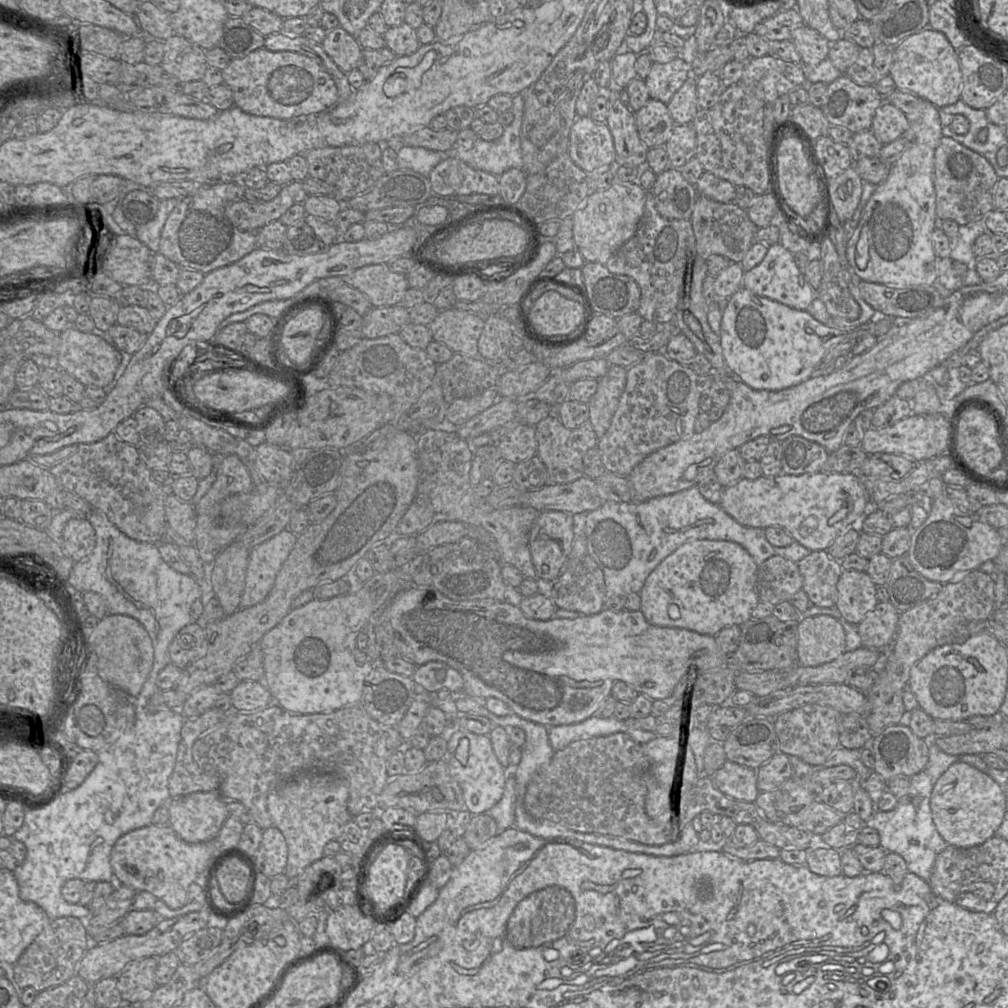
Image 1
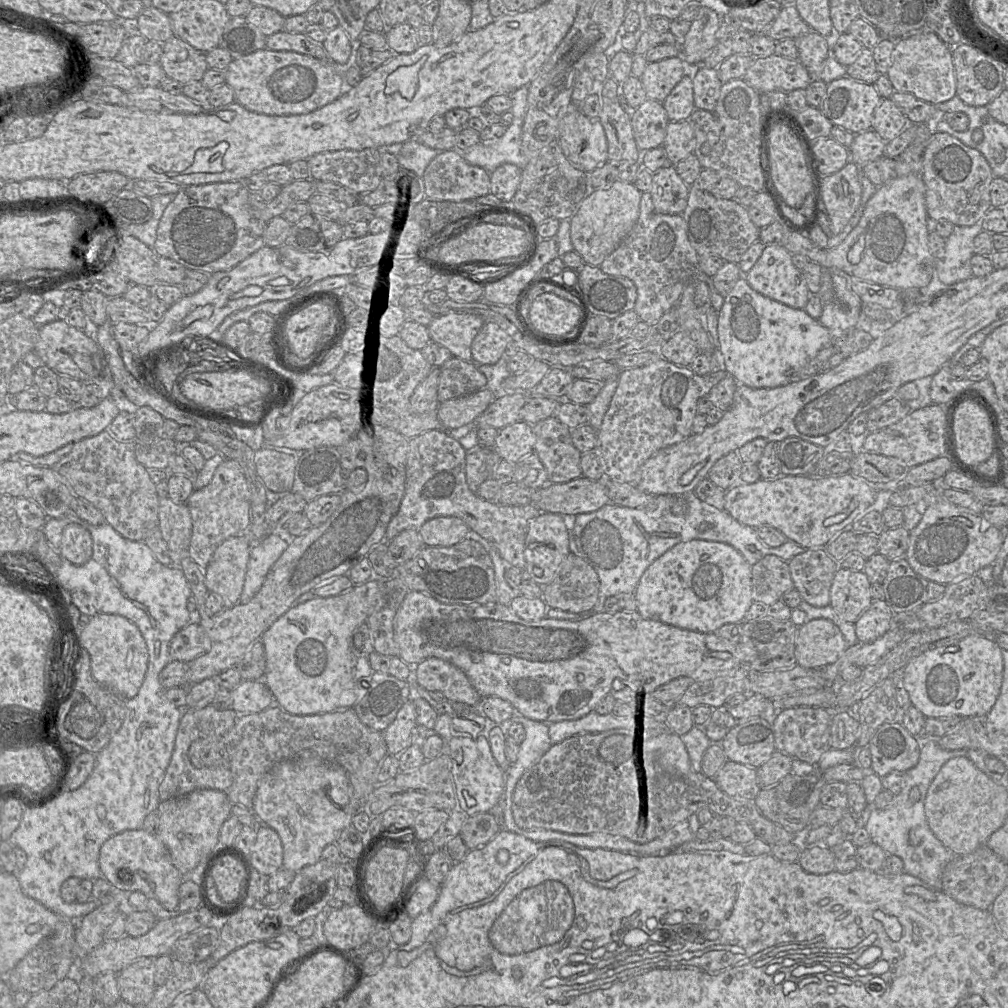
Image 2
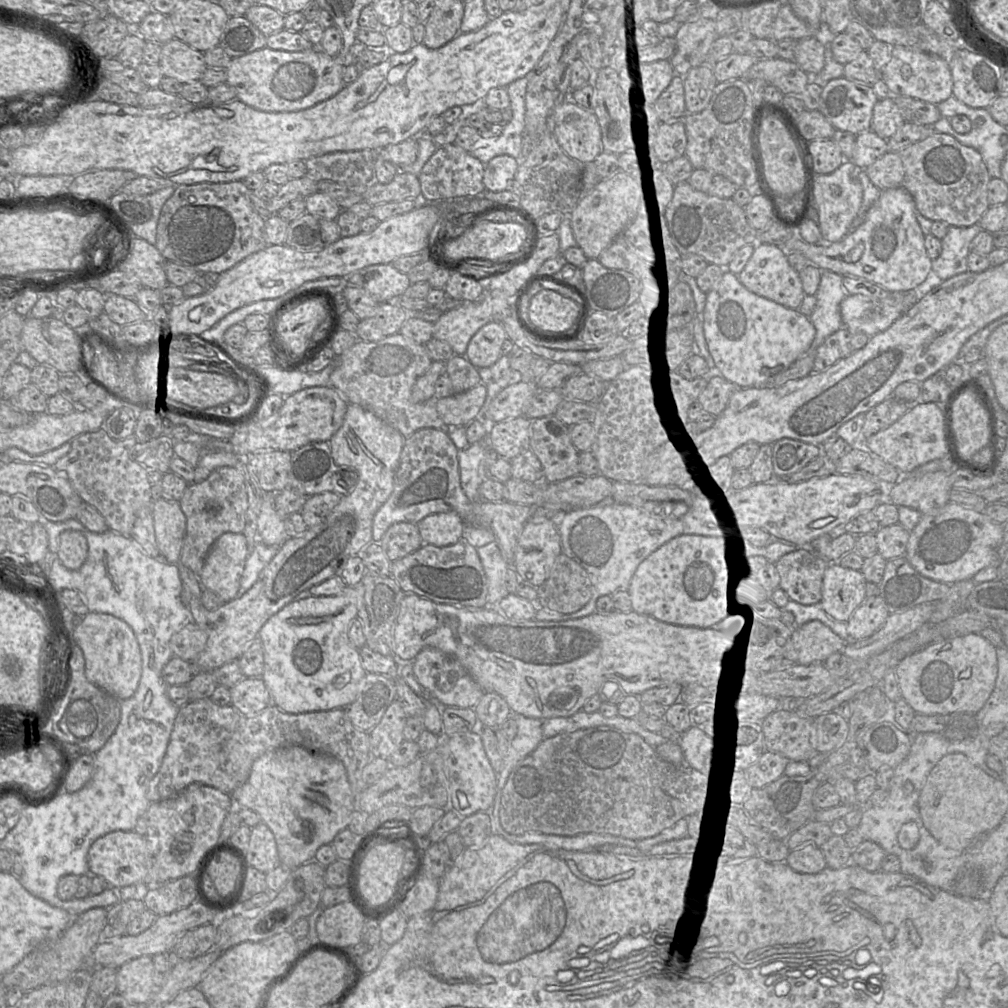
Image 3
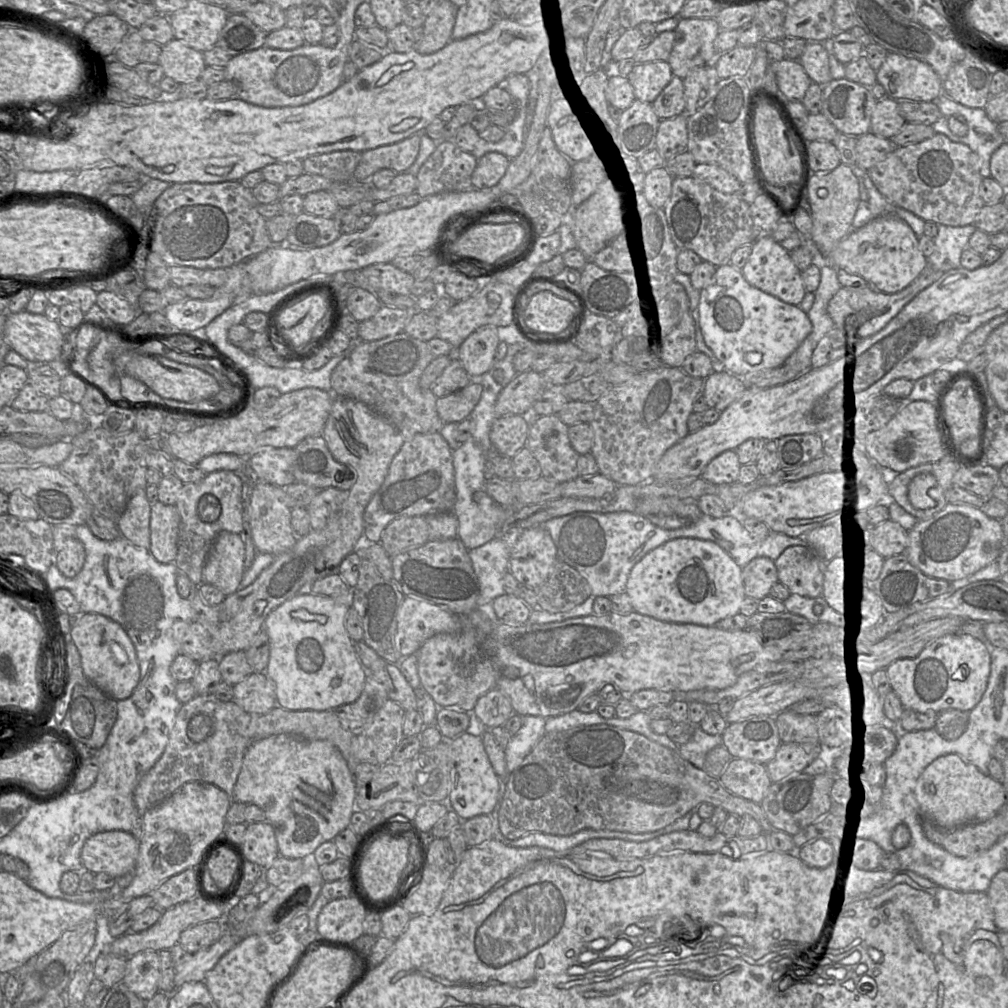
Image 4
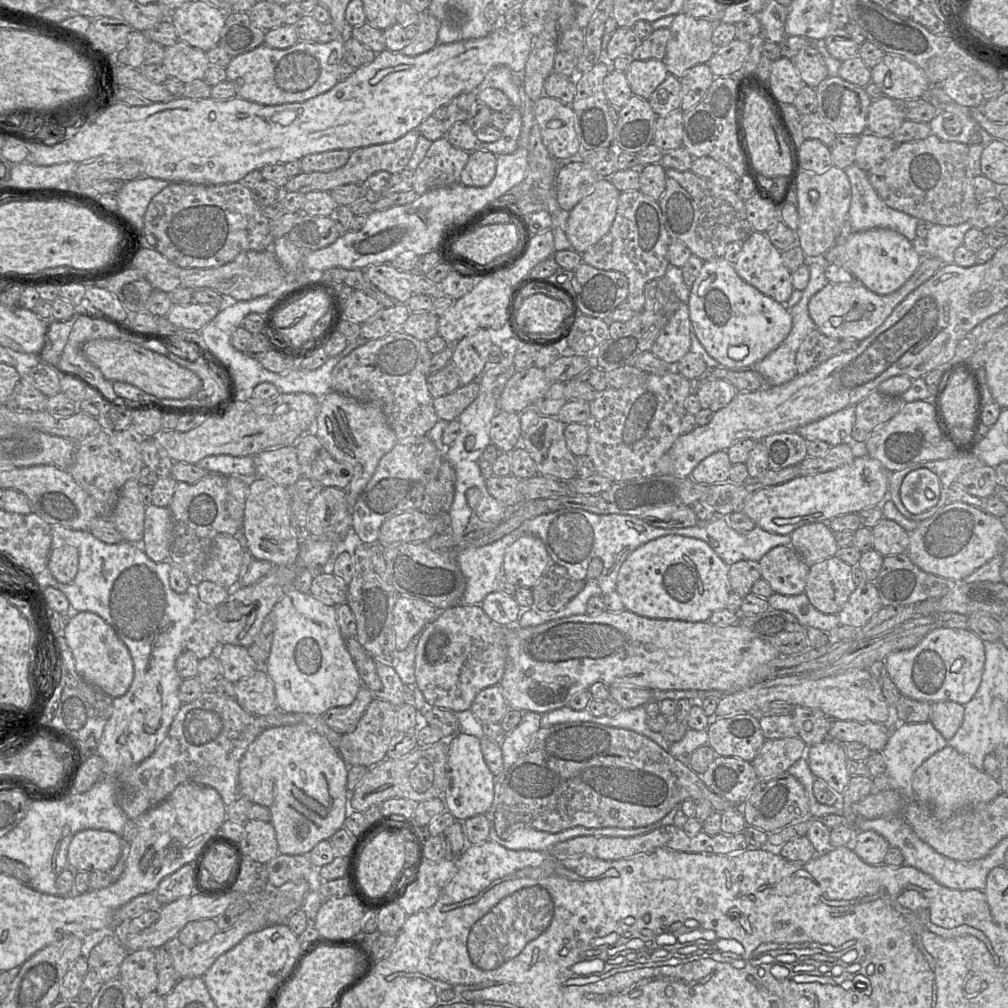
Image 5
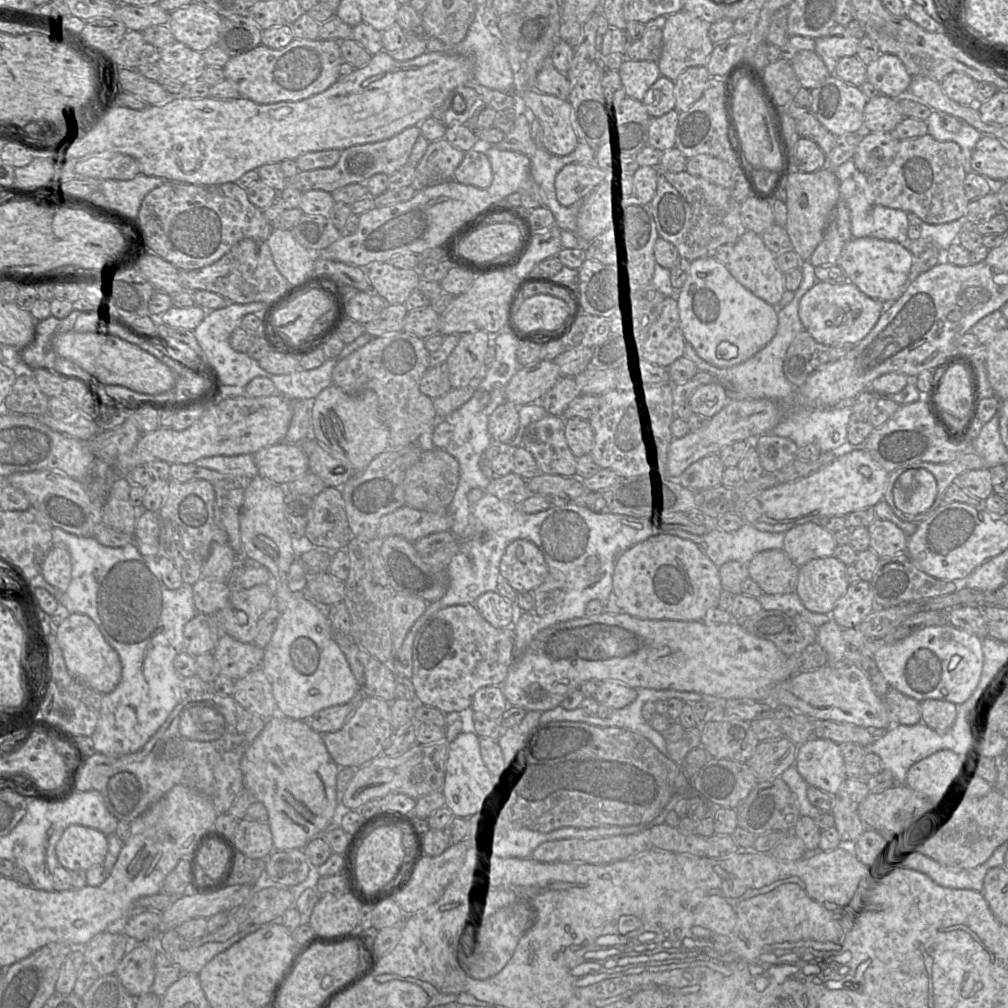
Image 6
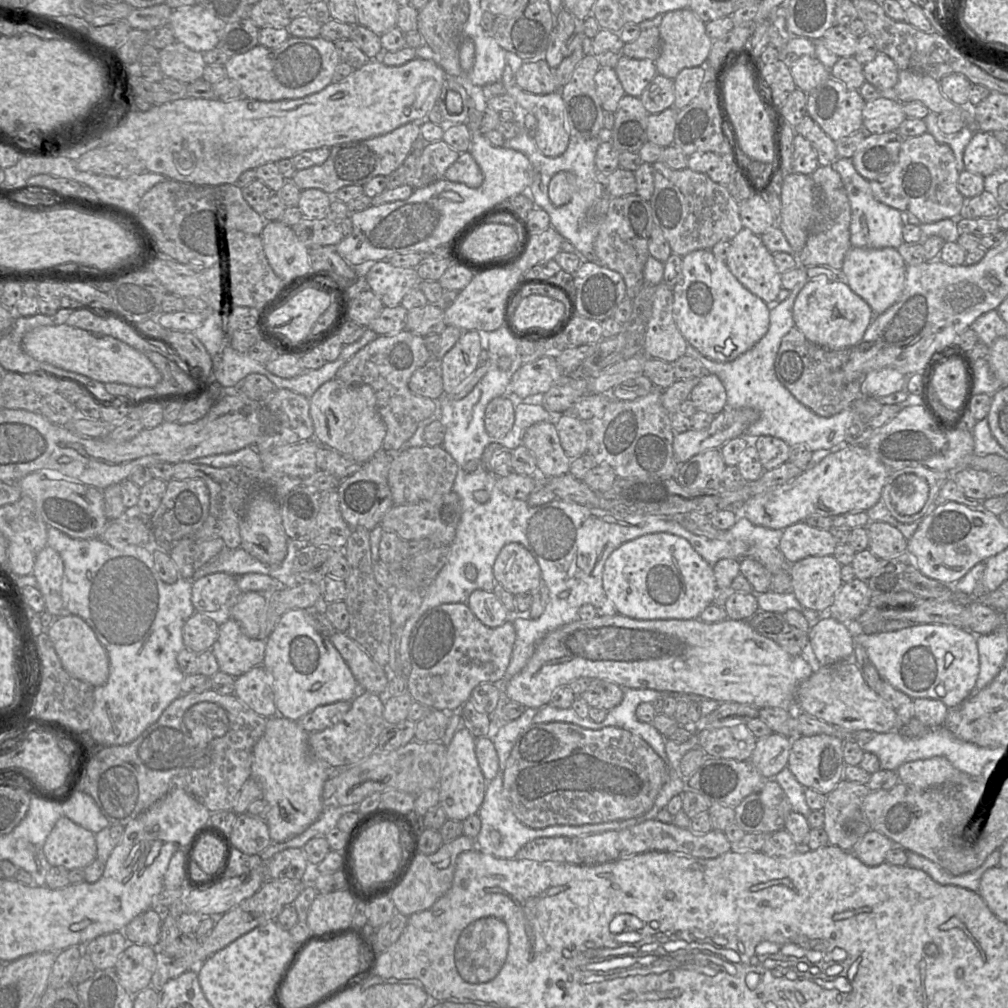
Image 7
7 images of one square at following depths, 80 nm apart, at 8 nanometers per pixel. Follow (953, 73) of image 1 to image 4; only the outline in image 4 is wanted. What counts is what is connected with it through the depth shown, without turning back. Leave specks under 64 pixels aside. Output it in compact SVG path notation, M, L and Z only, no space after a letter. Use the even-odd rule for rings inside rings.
M893 52L876 71L876 82L897 101L932 102L943 93L942 79L929 64Z

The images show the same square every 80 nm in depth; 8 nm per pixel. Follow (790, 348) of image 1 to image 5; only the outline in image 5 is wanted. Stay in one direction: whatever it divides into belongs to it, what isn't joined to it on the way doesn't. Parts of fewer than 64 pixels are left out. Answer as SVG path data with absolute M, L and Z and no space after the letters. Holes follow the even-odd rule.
M724 258L704 261L686 305L692 332L713 359L732 371L751 369L775 350L792 329L790 310L746 283Z

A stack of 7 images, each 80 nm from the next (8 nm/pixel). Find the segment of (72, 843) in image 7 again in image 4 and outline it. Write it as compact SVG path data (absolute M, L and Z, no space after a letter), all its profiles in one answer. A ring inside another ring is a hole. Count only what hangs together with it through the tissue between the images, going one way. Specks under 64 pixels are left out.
M105 831L90 836L81 849L82 869L117 878L133 873L139 853L139 840L131 832Z

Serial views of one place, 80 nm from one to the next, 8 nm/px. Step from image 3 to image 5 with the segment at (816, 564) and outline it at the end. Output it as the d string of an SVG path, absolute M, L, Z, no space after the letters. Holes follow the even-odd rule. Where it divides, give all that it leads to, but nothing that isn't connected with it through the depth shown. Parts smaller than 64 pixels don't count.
M790 545L771 549L758 563L761 579L771 586L774 593L781 595L804 593L810 566Z

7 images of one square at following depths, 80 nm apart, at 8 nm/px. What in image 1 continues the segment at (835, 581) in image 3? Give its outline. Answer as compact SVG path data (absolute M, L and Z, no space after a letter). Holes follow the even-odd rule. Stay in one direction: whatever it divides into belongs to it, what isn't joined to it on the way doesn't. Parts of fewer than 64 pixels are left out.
M843 569L836 586L835 607L847 622L858 625L878 603L876 587L867 572Z

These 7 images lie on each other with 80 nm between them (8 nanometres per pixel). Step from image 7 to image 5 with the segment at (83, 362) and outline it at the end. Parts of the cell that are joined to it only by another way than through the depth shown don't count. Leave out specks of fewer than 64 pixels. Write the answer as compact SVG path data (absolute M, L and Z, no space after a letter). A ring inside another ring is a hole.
M96 339L86 342L83 353L103 376L112 382L133 385L160 399L185 399L201 390L200 378L164 355L152 352L129 341Z

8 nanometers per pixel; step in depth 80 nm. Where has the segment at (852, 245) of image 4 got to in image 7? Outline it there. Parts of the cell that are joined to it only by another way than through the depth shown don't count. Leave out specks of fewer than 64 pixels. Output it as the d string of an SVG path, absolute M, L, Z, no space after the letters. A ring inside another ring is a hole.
M851 247L844 257L841 271L852 291L867 302L877 315L883 313L900 298L904 289L906 267L903 253L899 249Z

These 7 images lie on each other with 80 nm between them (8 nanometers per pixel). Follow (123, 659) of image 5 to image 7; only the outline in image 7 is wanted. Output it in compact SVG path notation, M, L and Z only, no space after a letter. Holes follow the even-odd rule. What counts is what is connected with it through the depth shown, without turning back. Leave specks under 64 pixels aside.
M65 613L57 617L48 630L63 668L73 677L93 687L104 685L109 677L109 658L91 627L79 616Z

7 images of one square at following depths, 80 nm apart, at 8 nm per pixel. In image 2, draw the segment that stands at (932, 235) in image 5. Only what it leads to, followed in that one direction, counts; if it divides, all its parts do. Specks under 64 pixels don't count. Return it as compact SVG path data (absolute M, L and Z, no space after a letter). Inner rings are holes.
M974 224L972 226L954 226L950 236L945 239L943 257L935 259L934 262L935 274L943 284L950 286L973 276L970 266L970 259L974 255L973 240L982 230L980 224Z

